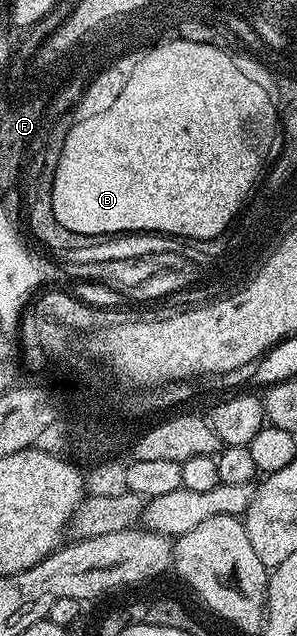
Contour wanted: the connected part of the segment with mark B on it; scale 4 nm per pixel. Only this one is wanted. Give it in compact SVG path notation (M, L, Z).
M167 45L160 47L158 53L144 55L138 59L138 64L130 70L128 83L113 94L114 102L107 109L86 117L83 121L73 122L66 133L66 141L60 155L58 165L55 167L55 179L51 191L52 211L68 231L85 234L143 234L166 233L175 238L190 238L204 240L216 237L227 232L230 220L242 209L246 196L254 189L258 181L258 174L263 174L267 168L266 156L270 148L275 148L276 132L280 127L280 109L266 98L266 93L261 92L250 83L250 77L242 77L242 69L232 67L224 54L217 53L211 48L200 48L199 45Z

